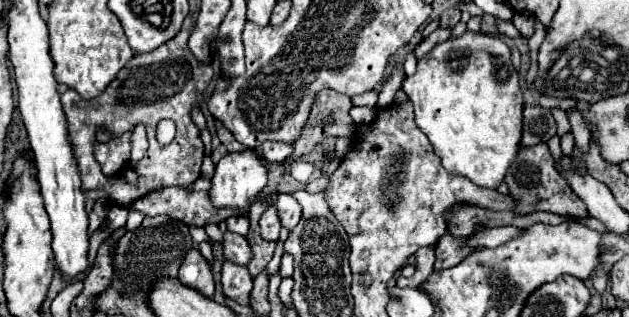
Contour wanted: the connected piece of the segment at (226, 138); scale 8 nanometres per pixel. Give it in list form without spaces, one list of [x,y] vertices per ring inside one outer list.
[[[215,121],[215,127],[217,127],[217,137],[219,137],[219,141],[227,147],[227,151],[243,151],[243,149],[245,149],[241,143],[235,141],[235,137],[229,133],[229,129],[225,129],[225,127],[221,125],[221,121]]]

